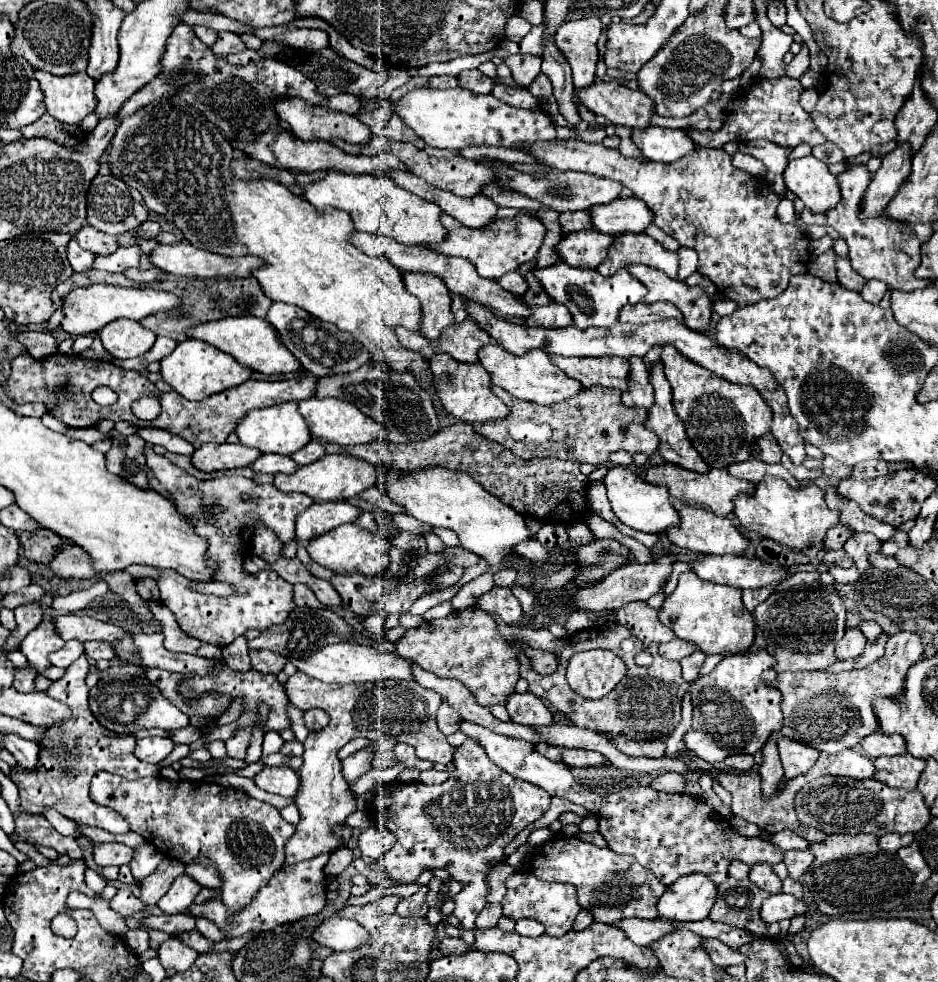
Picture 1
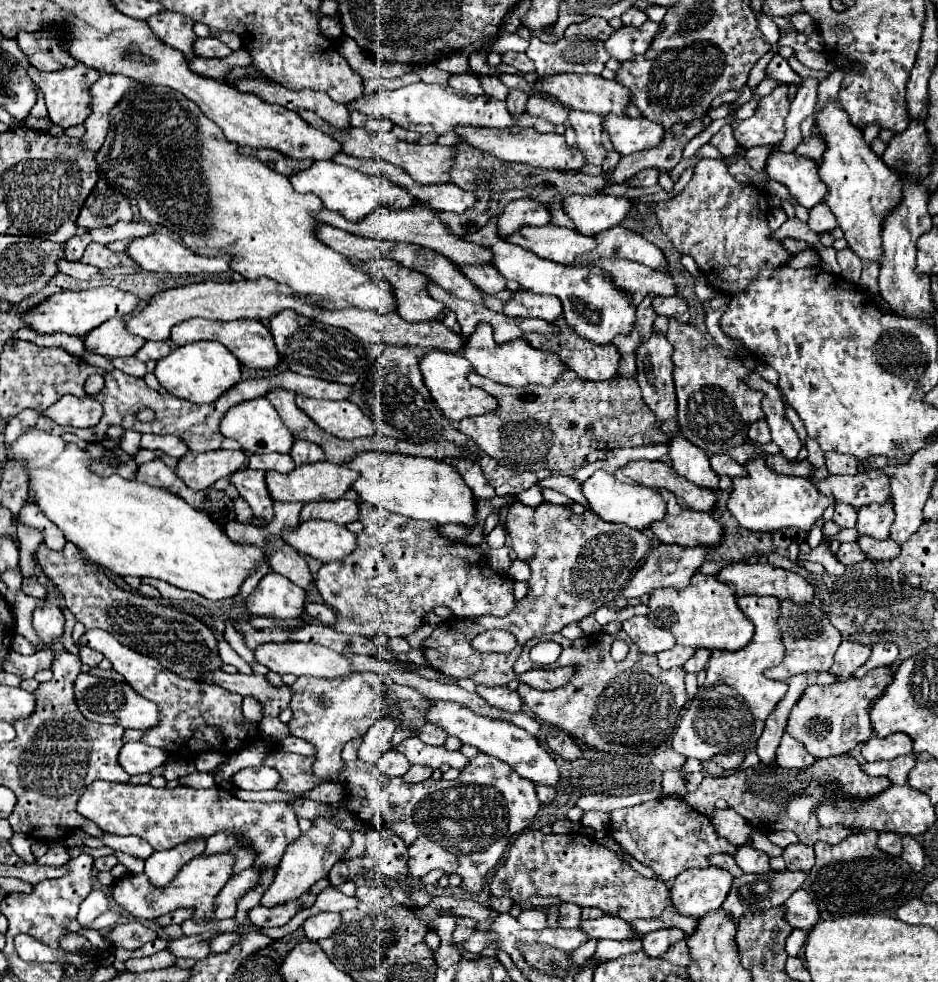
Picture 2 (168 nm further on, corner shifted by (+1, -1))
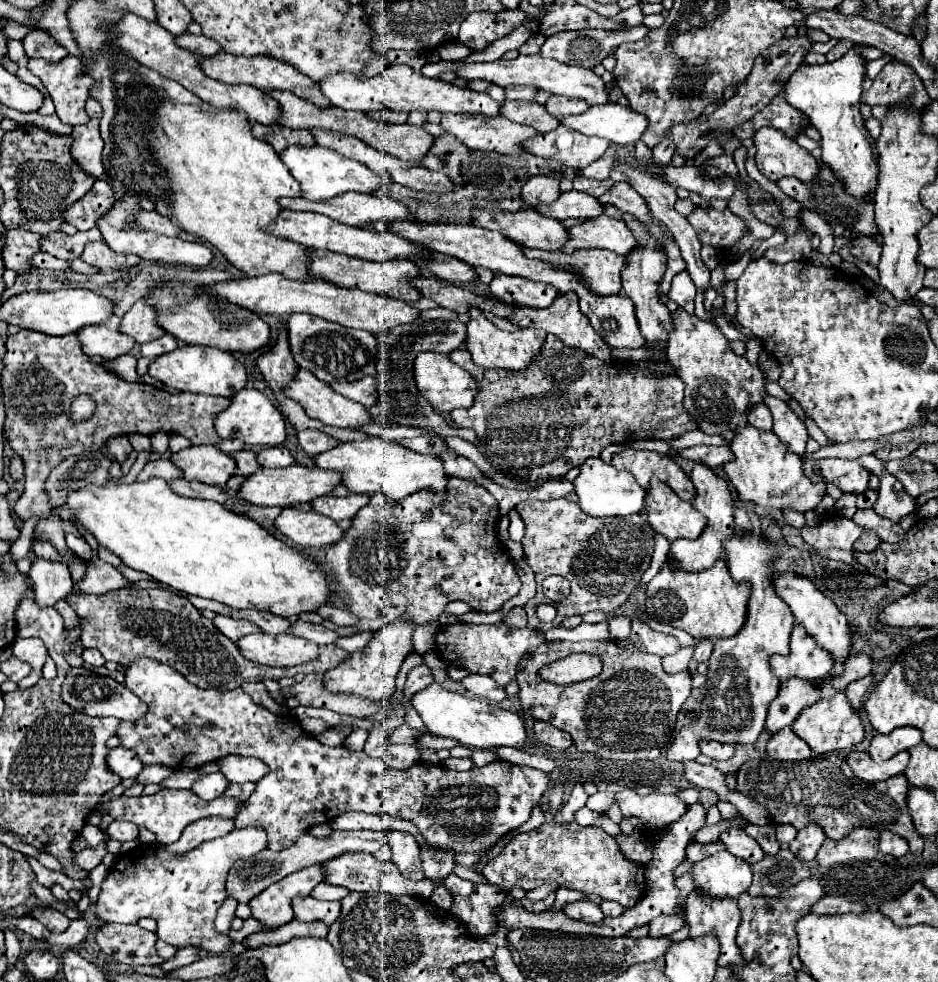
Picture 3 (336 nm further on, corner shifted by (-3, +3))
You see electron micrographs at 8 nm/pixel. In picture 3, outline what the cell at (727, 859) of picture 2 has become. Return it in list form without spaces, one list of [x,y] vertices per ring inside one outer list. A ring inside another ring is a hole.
[[[690,843],[686,847],[686,859],[690,863],[696,863],[696,861],[702,861],[704,857],[712,855],[712,853],[718,853],[718,851],[724,851],[724,843],[710,843],[710,845],[704,845],[704,843]]]

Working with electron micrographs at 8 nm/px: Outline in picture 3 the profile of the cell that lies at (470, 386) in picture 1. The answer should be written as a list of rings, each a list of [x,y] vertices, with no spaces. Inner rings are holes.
[[[418,353],[414,363],[414,377],[420,393],[432,403],[432,407],[440,413],[450,413],[452,409],[464,407],[468,409],[476,397],[476,381],[472,381],[472,375],[466,373],[462,367],[450,361],[444,353]]]

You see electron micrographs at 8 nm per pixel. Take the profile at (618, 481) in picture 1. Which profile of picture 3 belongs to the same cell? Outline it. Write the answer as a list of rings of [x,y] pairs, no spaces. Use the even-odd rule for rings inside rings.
[[[598,457],[586,459],[586,463],[580,467],[580,475],[574,479],[574,491],[578,495],[578,505],[588,515],[596,517],[626,517],[632,513],[640,513],[646,497],[646,489],[640,487],[628,471],[618,471]]]

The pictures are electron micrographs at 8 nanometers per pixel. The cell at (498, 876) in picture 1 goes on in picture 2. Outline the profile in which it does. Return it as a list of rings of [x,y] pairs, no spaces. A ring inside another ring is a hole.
[[[528,829],[514,839],[506,861],[496,869],[490,881],[490,893],[494,897],[510,897],[518,903],[528,901],[532,895],[552,895],[562,901],[578,903],[580,907],[600,907],[604,913],[624,921],[658,917],[668,899],[668,887],[662,881],[638,875],[594,837],[584,833],[544,835],[536,829]]]

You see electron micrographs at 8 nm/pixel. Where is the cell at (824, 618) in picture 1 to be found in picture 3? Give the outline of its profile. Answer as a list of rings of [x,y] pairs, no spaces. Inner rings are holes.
[[[796,625],[790,637],[790,655],[774,655],[770,667],[780,679],[822,679],[832,671],[832,653],[820,649],[816,639],[808,637],[808,631],[802,625]]]

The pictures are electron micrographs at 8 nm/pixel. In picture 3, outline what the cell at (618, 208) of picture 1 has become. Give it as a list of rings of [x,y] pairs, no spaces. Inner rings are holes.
[[[572,189],[568,193],[560,193],[560,197],[552,205],[540,205],[538,211],[558,221],[564,221],[570,217],[586,221],[586,219],[600,217],[604,213],[604,205],[596,197]]]

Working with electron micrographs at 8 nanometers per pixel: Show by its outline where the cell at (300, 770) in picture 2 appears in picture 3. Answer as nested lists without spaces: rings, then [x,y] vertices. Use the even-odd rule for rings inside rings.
[[[138,657],[134,659],[128,667],[126,667],[126,681],[124,685],[136,693],[142,701],[148,703],[148,713],[134,722],[121,722],[118,727],[118,735],[122,737],[122,745],[128,747],[128,749],[134,749],[136,755],[144,761],[144,765],[154,765],[154,763],[162,763],[162,765],[168,765],[172,769],[184,769],[184,767],[202,767],[204,763],[208,761],[216,761],[216,759],[222,759],[226,755],[250,755],[250,757],[256,757],[260,761],[264,761],[268,767],[270,767],[270,773],[258,781],[256,785],[256,791],[250,795],[252,797],[252,805],[246,805],[240,815],[236,817],[234,821],[234,829],[244,829],[244,827],[260,827],[268,833],[268,849],[272,851],[282,851],[286,847],[290,847],[304,831],[308,831],[312,825],[316,823],[324,823],[324,817],[326,819],[334,819],[346,811],[364,811],[364,813],[384,813],[384,815],[390,815],[390,817],[400,817],[400,819],[408,819],[408,821],[414,821],[414,825],[418,827],[424,843],[432,849],[440,849],[440,851],[452,851],[452,853],[484,853],[488,849],[492,849],[496,845],[496,841],[500,837],[504,837],[508,831],[512,829],[518,829],[520,825],[524,825],[530,815],[532,815],[532,809],[538,805],[538,801],[542,799],[542,795],[548,791],[548,785],[550,785],[550,779],[546,773],[542,771],[536,771],[532,767],[520,767],[520,765],[512,765],[512,763],[506,763],[506,761],[492,761],[484,767],[472,767],[470,771],[464,771],[464,773],[458,773],[458,771],[452,771],[452,769],[446,769],[442,765],[426,765],[426,763],[420,763],[420,765],[414,765],[410,767],[408,771],[396,771],[392,767],[388,767],[382,759],[374,759],[374,757],[368,757],[366,753],[352,753],[348,751],[344,745],[340,747],[324,747],[320,745],[314,737],[310,737],[310,733],[304,733],[304,729],[300,727],[300,723],[292,717],[284,719],[280,715],[274,715],[266,709],[262,709],[260,705],[256,705],[250,695],[246,695],[242,689],[232,689],[232,691],[216,691],[216,689],[196,689],[196,685],[188,683],[180,673],[176,673],[176,669],[168,667],[168,665],[162,665],[160,661],[152,661],[152,659],[146,659],[146,657]]]

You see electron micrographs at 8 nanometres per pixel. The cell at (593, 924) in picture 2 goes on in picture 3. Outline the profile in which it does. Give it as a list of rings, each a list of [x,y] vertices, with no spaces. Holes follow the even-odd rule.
[[[576,901],[576,903],[570,903],[564,907],[564,913],[570,917],[570,919],[578,919],[578,921],[584,921],[584,923],[594,923],[598,925],[600,921],[604,921],[604,913],[600,911],[600,907],[596,903],[590,903],[590,901]]]

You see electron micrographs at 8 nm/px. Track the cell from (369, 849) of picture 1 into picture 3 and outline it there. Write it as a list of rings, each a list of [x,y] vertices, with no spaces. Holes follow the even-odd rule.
[[[388,829],[386,837],[392,847],[392,863],[396,863],[400,873],[410,881],[424,881],[420,847],[416,839],[406,831],[394,831],[394,829]]]

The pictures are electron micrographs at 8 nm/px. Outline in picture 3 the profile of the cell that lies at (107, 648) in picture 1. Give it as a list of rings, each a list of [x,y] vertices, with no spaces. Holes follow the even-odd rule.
[[[84,649],[82,651],[82,659],[84,659],[84,663],[96,665],[96,667],[102,667],[106,663],[106,659],[102,657],[102,653],[98,649]]]

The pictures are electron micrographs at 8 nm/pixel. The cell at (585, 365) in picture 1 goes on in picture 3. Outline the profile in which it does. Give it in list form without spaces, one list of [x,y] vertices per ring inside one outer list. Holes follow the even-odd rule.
[[[560,293],[556,297],[556,301],[548,307],[548,309],[530,309],[530,307],[516,307],[514,315],[508,317],[516,327],[520,329],[544,329],[546,333],[556,335],[560,341],[564,341],[564,345],[568,347],[576,347],[586,351],[588,355],[600,359],[600,361],[612,361],[612,351],[608,349],[608,345],[600,339],[600,335],[592,329],[588,317],[578,309],[578,297],[576,293]]]

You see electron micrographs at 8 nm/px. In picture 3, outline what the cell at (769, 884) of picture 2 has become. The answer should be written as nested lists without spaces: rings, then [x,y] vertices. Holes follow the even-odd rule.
[[[788,849],[778,851],[774,857],[766,855],[760,863],[752,865],[754,881],[748,889],[750,897],[776,897],[810,877],[808,863],[794,857]]]

